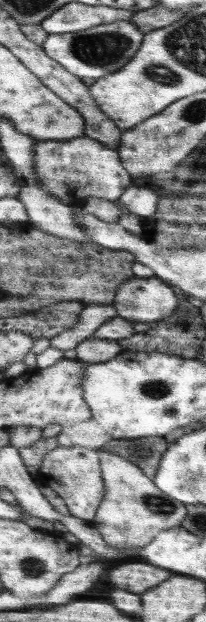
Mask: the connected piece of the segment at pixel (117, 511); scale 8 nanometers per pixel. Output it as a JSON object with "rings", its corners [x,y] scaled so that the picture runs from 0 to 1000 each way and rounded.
{"rings":[[[471,722],[485,752],[510,781],[510,796],[490,812],[471,815],[461,834],[442,838],[451,849],[481,850],[510,873],[578,883],[646,883],[714,876],[772,854],[859,847],[898,831],[898,812],[869,805],[830,805],[830,797],[772,789],[665,748],[607,741],[529,725]]]}

